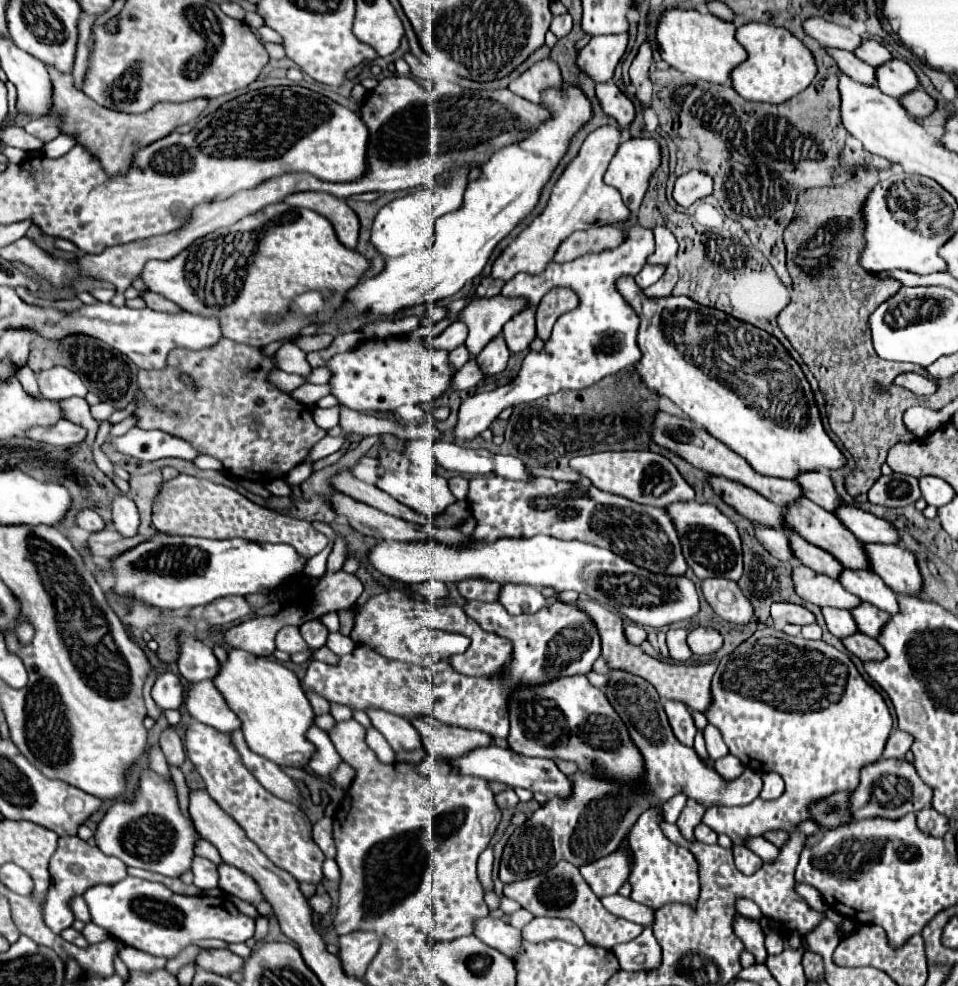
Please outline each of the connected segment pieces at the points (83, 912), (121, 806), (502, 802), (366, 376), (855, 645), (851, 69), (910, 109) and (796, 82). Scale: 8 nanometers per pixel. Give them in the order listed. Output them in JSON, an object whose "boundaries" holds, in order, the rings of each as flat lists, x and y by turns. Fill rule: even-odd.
{"boundaries":[[[77,897,71,907,73,907,73,913,75,913,75,919,81,919,83,923,91,921,91,915,89,915,89,909,87,909,87,903,83,901,83,897]],[[143,769,139,775,139,789,133,793,131,801,115,801,103,819,97,825,95,831,95,841,97,847,105,855,113,855,121,859,127,867,139,867,147,871,155,871,167,877,181,877,185,871,191,869,191,859,195,857,195,843,199,841,199,833,195,831,193,823,189,817,185,817,179,809,179,799,177,799,177,789,171,777,163,777,151,769]],[[505,789,505,791,501,791,501,793,497,793,497,795,495,795,495,801,497,801,497,805,499,805,499,807,509,809,509,807,515,807,515,805,519,803,519,797,515,795,515,791,513,791,513,789]],[[417,337,365,341,347,353,335,355,327,367,333,371,331,393,341,405,355,411,395,411,405,403,429,403,447,391,455,375,447,363,447,351,429,351,423,339]],[[855,633,841,641,843,641,845,649,849,653,857,655,861,661,881,661,885,657,885,649,877,643,877,639,871,639,863,633]],[[825,49,831,59,837,63,837,67,847,73,849,77,853,77,855,81,859,83,865,83,865,85,873,85,875,83,875,69,867,63,863,63,861,59,857,59,853,53,847,53,843,49]],[[917,87,917,89,913,89,911,93,907,93,907,95,903,95,901,99,899,99,899,103,903,105,903,109,907,109,907,113,911,115,911,117,927,117,933,109,935,109,935,101,921,89,921,87]],[[747,23,737,29,737,41,745,47,747,59,731,71,731,83,743,99,783,103,811,85,815,77,815,59,811,51,787,29,765,23]]]}

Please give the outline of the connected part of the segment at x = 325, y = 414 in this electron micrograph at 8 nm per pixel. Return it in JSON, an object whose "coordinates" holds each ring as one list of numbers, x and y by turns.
{"coordinates":[[339,405,331,408,318,408,316,411,316,406,313,406,313,419,317,426,328,431,331,427,339,424]]}

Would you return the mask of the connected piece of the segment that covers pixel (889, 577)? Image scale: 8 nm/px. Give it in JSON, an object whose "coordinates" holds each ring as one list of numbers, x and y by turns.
{"coordinates":[[865,543,863,549,869,559,869,569,877,573,887,587,891,587,895,593,921,593,923,579,917,561,905,547]]}

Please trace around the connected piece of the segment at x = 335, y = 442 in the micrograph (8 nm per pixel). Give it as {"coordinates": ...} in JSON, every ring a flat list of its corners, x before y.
{"coordinates":[[341,433,339,437,325,435,321,441,315,443,315,447,311,449,307,461,309,461,309,463,315,463,315,461,319,461,319,459,331,455,331,453,337,453,337,451,343,447,343,443,345,443,345,433]]}

